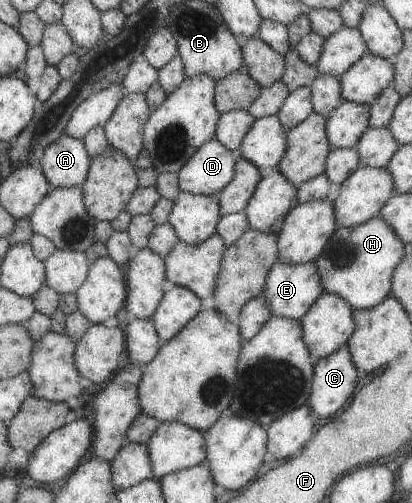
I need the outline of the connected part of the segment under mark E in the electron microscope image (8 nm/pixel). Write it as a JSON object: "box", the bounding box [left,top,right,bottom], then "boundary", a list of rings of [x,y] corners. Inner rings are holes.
{"box":[261,261,323,320],"boundary":[[[276,261],[270,268],[263,284],[261,297],[265,299],[271,315],[298,320],[305,315],[305,311],[323,293],[321,281],[317,275],[314,262],[281,263]]]}

